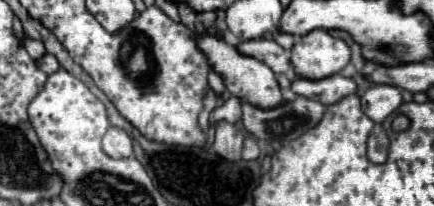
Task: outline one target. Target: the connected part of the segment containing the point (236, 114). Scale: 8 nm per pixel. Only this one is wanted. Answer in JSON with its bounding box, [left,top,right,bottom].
[211,96,241,122]

